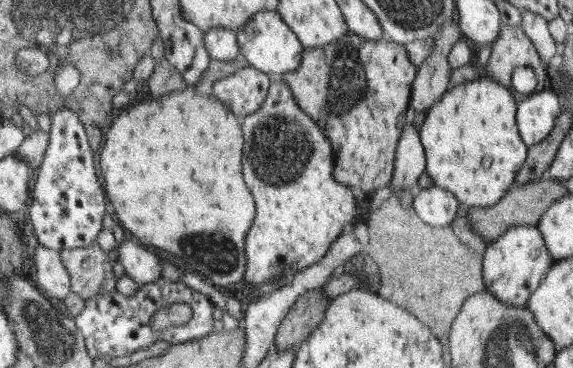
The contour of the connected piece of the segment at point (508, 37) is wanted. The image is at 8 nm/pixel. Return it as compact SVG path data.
M503 25L499 40L492 47L486 71L489 77L501 82L507 89L510 89L516 101L521 102L524 100L525 95L517 93L513 89L513 69L516 67L529 67L535 73L538 81L535 92L539 93L543 90L545 69L543 69L543 63L539 63L536 46L524 34L522 28Z

